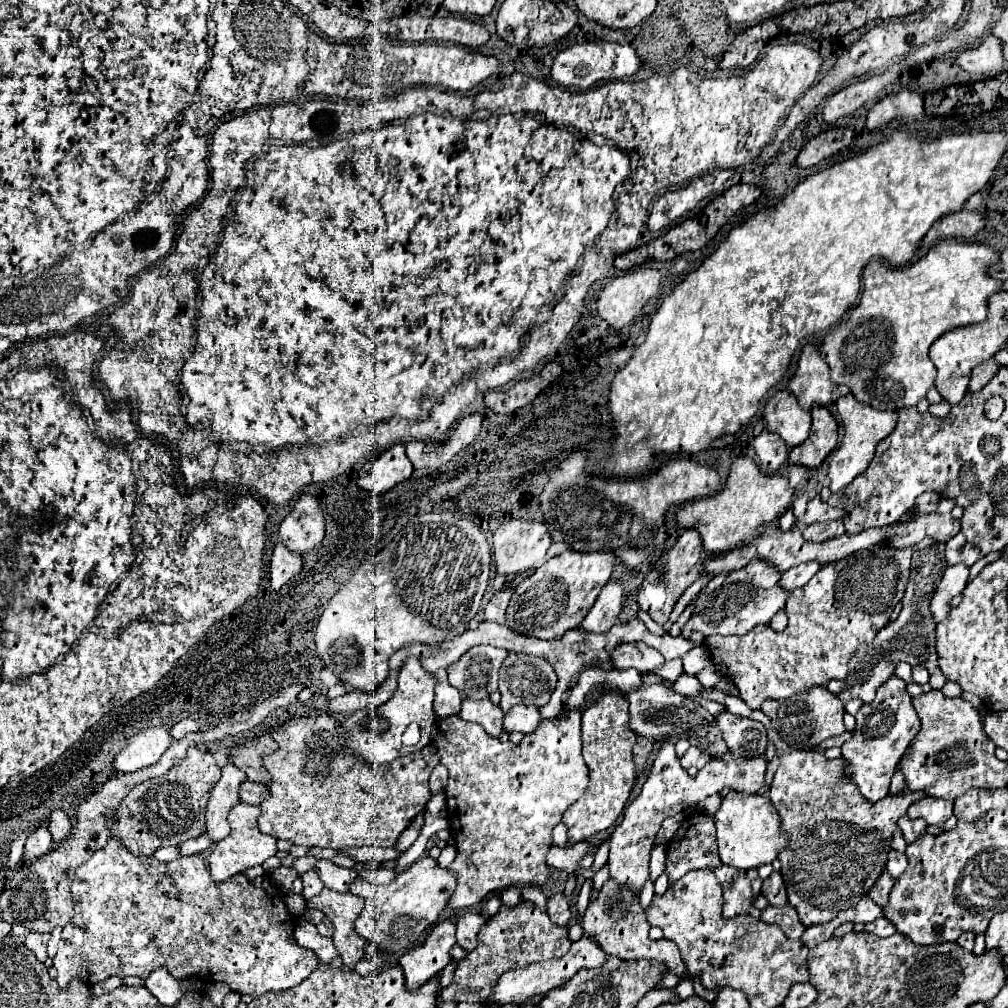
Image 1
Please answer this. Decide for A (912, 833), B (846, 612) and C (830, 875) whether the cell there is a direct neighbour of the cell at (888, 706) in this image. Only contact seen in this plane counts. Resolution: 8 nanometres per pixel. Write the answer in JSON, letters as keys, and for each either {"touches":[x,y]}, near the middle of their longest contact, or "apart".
{"A":"apart","B":"apart","C":{"touches":[855,786]}}

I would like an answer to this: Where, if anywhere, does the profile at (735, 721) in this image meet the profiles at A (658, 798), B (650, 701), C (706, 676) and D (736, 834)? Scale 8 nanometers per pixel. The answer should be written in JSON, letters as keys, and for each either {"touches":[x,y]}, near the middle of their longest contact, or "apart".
{"A":{"touches":[748,759]},"B":{"touches":[721,734]},"C":"apart","D":"apart"}

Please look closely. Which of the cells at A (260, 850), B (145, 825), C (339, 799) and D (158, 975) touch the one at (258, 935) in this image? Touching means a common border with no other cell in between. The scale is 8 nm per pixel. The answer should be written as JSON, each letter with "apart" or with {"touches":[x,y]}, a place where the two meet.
{"A":{"touches":[220,881]},"B":{"touches":[128,850]},"C":"apart","D":{"touches":[166,969]}}

